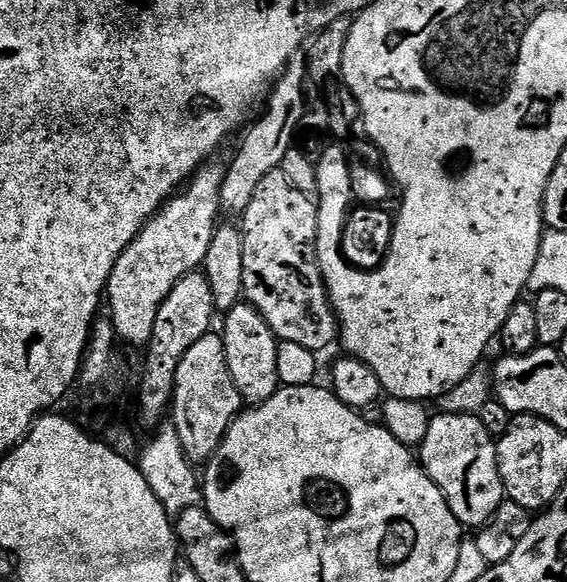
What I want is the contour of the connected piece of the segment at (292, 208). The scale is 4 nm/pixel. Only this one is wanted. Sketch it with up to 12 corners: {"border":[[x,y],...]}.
{"border":[[281,170],[240,217],[245,303],[281,342],[340,336],[318,206]]}

